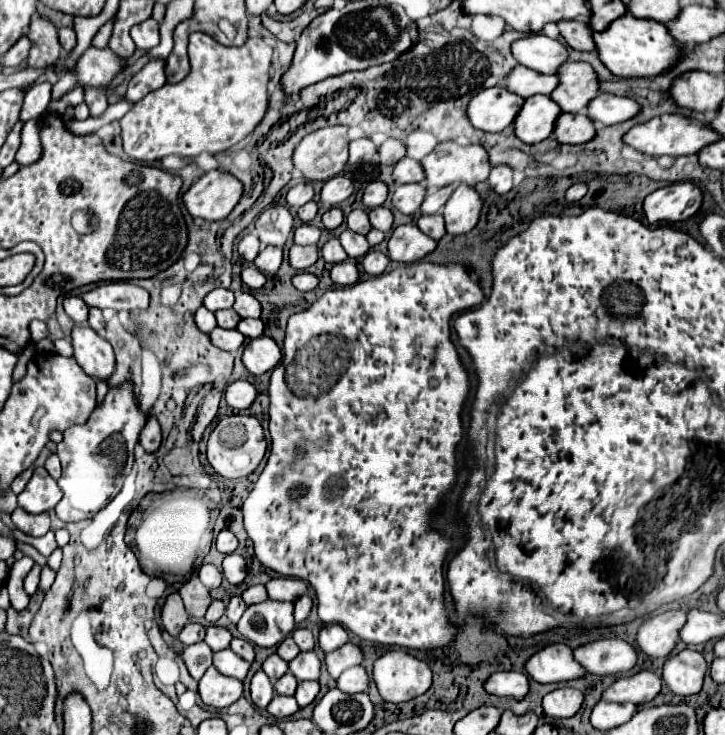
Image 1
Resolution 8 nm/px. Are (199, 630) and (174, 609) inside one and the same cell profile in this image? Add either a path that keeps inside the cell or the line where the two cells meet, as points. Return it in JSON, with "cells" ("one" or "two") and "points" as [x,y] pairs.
{"cells":"two","points":[[177,638],[177,636],[180,634],[180,631],[182,631],[182,629],[190,622]]}

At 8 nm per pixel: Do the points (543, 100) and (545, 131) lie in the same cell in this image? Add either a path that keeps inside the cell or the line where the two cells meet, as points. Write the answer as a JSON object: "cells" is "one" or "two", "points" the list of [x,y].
{"cells":"one","points":[[547,116]]}

